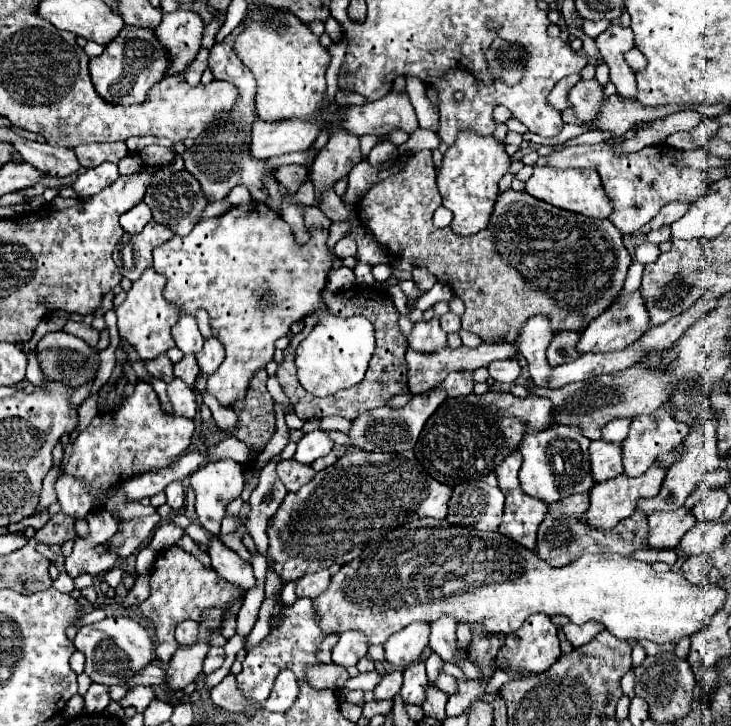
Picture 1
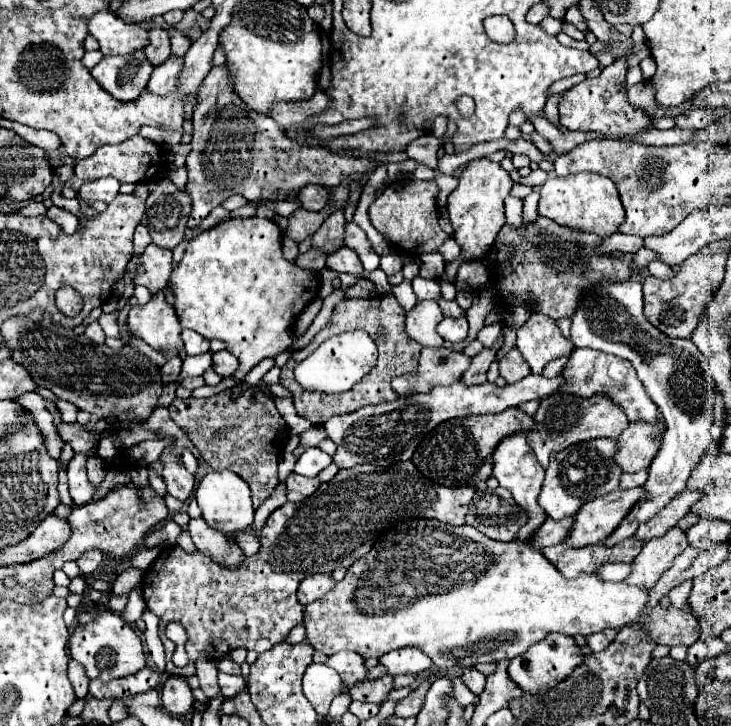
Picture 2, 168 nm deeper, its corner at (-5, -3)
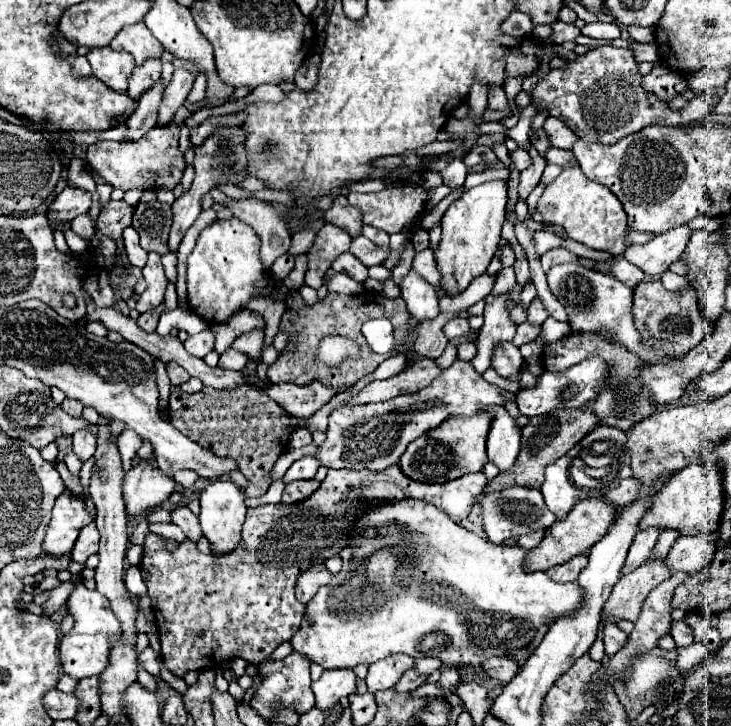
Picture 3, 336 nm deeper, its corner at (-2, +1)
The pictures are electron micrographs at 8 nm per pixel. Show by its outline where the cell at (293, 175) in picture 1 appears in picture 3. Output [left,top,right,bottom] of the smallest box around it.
[324,196,362,236]

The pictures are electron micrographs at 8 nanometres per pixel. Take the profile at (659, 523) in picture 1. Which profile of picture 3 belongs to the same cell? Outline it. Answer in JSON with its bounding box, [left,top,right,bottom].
[602,558,670,622]

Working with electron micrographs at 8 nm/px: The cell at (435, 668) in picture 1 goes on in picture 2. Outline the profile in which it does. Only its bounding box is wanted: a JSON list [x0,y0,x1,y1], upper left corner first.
[451,678,477,708]

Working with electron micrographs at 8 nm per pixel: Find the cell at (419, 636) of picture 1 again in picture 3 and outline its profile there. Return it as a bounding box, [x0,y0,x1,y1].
[366,654,414,694]

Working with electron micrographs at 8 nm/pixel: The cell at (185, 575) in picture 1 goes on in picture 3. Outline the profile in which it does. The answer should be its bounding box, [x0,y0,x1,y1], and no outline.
[140,464,488,676]

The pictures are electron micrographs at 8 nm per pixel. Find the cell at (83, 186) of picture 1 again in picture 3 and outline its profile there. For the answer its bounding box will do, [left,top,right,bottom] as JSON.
[48,186,92,226]

